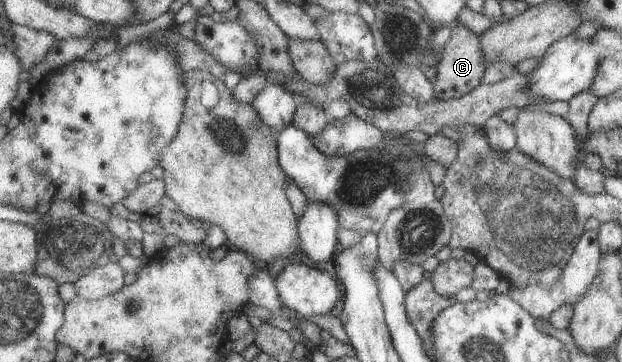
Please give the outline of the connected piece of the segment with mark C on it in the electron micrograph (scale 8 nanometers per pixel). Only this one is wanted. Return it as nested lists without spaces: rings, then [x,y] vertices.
[[[455,23],[454,25],[452,26],[454,28],[452,38],[443,47],[441,61],[433,69],[432,73],[435,97],[444,102],[462,98],[464,95],[470,93],[470,91],[473,91],[481,84],[481,80],[488,67],[485,65],[479,36],[460,23]]]

